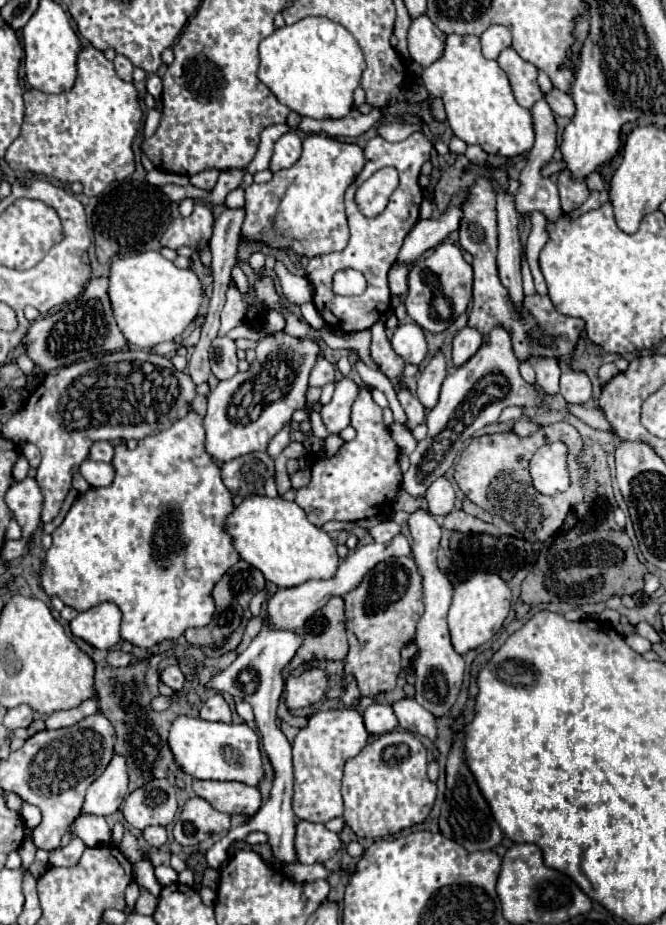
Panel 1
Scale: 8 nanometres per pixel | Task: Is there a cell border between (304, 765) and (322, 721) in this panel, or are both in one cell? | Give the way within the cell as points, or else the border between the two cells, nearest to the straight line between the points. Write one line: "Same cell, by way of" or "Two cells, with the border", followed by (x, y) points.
Same cell, by way of (313, 763), (316, 737)

